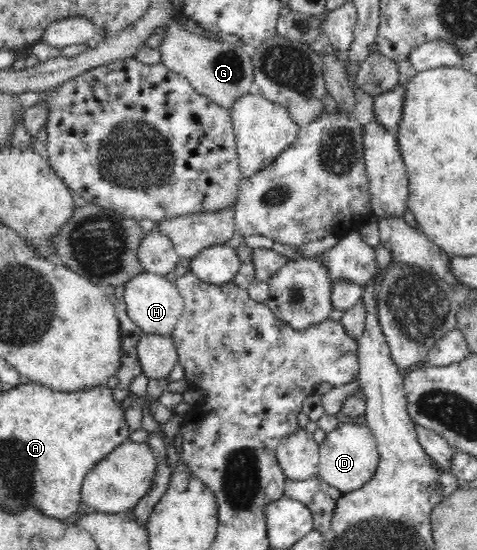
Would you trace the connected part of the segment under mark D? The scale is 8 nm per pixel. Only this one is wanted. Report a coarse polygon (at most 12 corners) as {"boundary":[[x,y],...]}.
{"boundary":[[341,422],[320,444],[317,476],[343,495],[380,461],[366,424]]}

